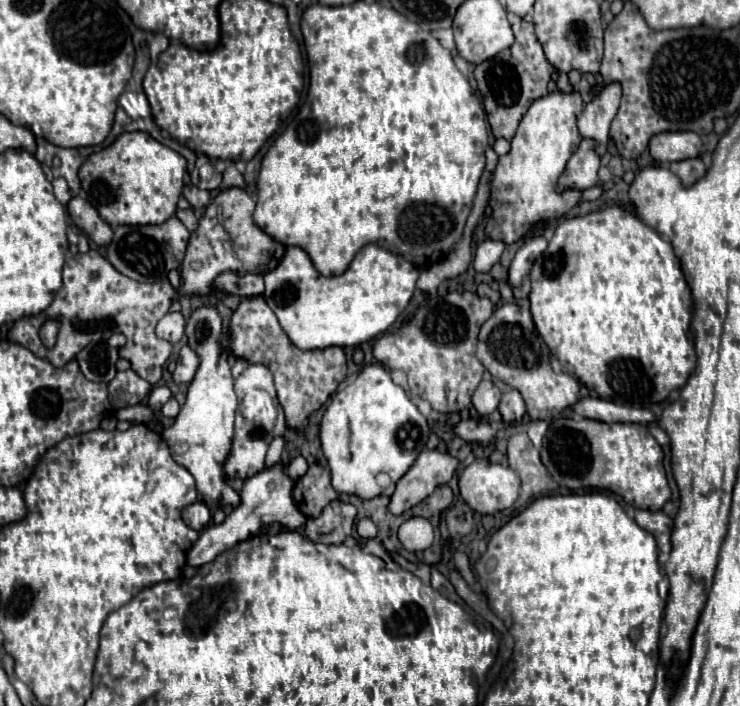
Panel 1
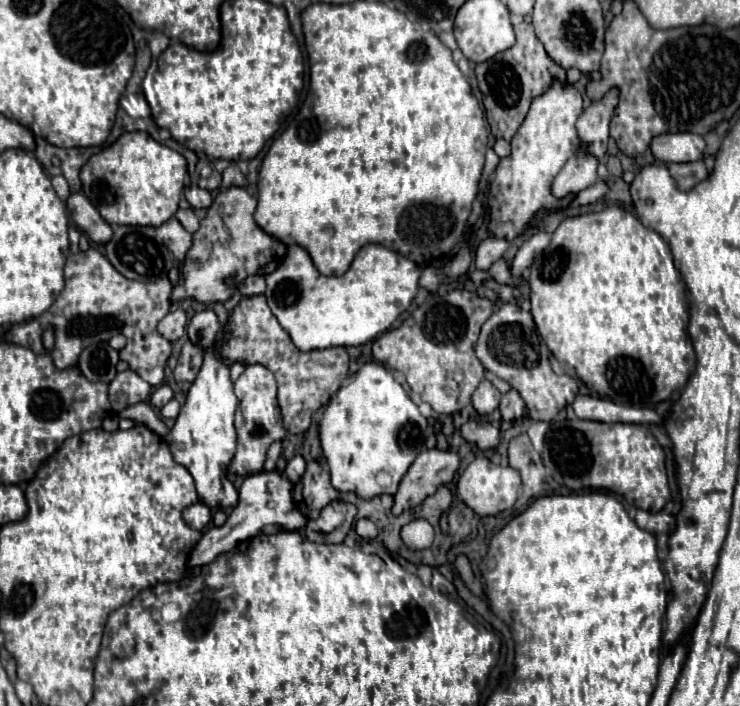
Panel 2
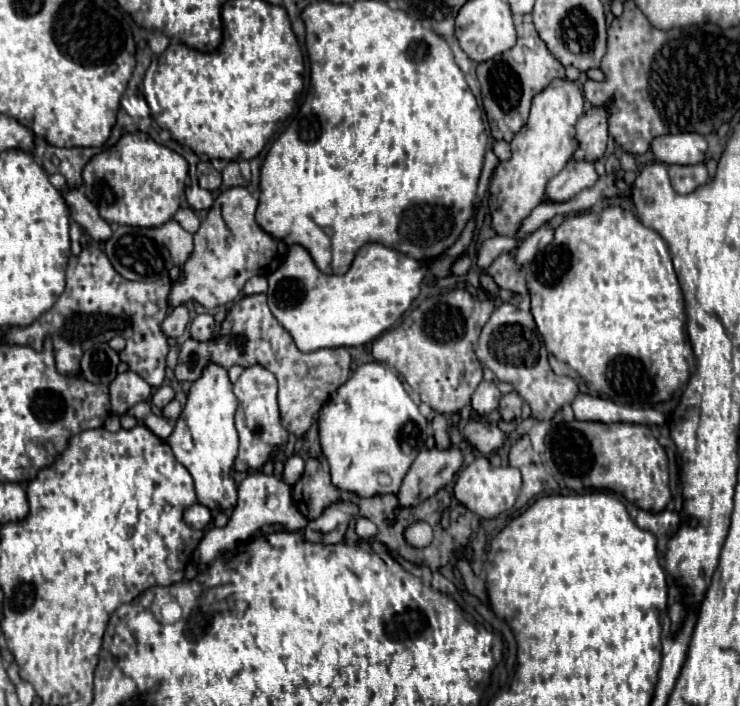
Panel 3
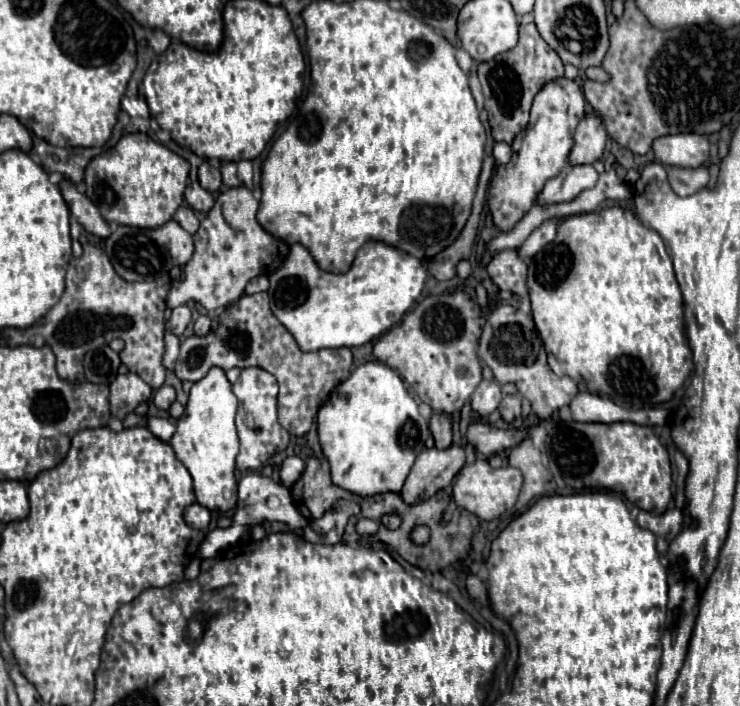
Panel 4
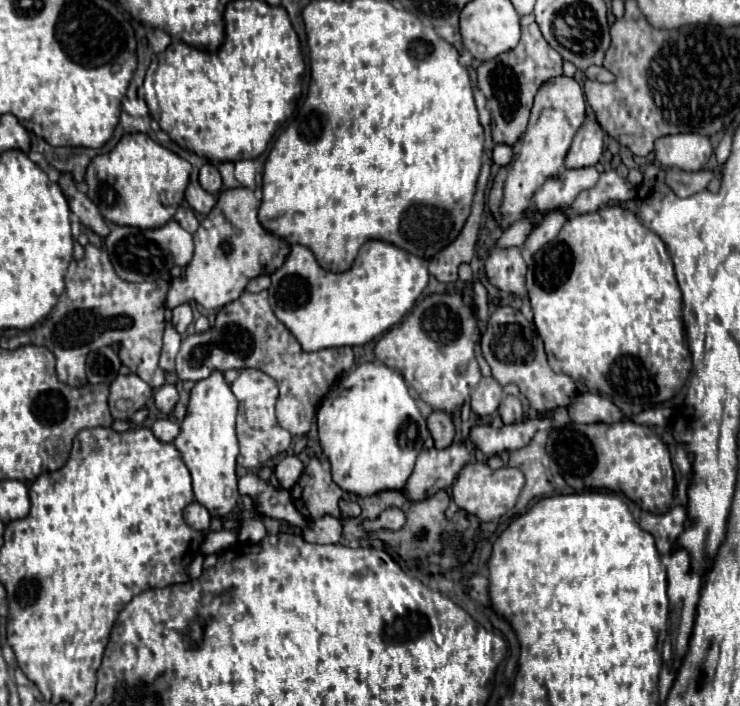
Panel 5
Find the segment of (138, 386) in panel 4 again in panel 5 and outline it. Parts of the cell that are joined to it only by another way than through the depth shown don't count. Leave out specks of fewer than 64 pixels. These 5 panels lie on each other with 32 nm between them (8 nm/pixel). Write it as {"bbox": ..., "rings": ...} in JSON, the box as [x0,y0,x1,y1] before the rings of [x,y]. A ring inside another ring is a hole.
{"bbox":[110,374,152,420],"rings":[[[136,374],[118,376],[110,386],[110,412],[114,420],[128,420],[152,400],[152,388]]]}

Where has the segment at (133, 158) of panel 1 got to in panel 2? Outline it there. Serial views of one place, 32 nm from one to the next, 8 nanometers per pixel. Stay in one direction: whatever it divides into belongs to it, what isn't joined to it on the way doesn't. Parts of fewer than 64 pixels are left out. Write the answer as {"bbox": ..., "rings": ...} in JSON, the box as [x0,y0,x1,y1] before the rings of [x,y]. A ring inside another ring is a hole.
{"bbox":[80,132,186,226],"rings":[[[124,132],[112,146],[94,154],[80,170],[82,190],[108,224],[160,226],[178,210],[186,160],[150,138],[148,132]]]}

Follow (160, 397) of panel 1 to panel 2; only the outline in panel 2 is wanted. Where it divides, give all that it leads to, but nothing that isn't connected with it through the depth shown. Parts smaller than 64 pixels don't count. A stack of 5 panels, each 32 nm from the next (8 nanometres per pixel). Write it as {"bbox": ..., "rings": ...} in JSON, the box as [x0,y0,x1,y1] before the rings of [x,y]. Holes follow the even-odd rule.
{"bbox":[150,384,174,410],"rings":[[[164,384],[164,386],[156,386],[154,392],[152,392],[152,396],[150,396],[150,404],[160,410],[172,396],[174,396],[174,394],[172,394],[170,386],[166,386],[166,384]]]}

